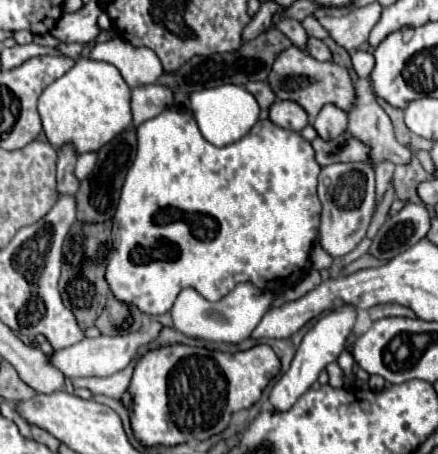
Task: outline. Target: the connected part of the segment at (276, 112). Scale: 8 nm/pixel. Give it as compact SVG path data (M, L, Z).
M277 100L269 108L269 120L281 128L295 132L301 132L309 124L307 112L297 102L287 102L287 100Z

